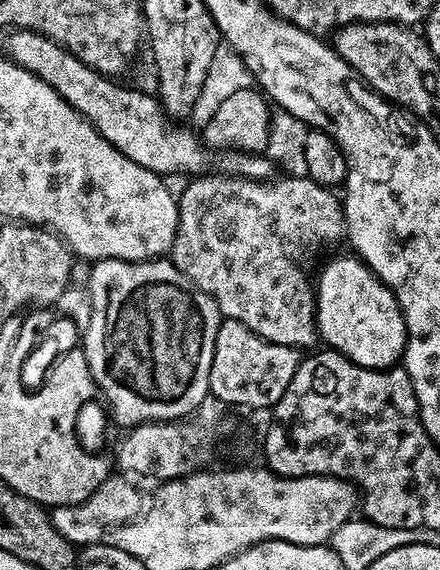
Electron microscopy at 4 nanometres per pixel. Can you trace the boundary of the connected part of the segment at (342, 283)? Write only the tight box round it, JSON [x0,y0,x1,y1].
[316,256,406,369]

